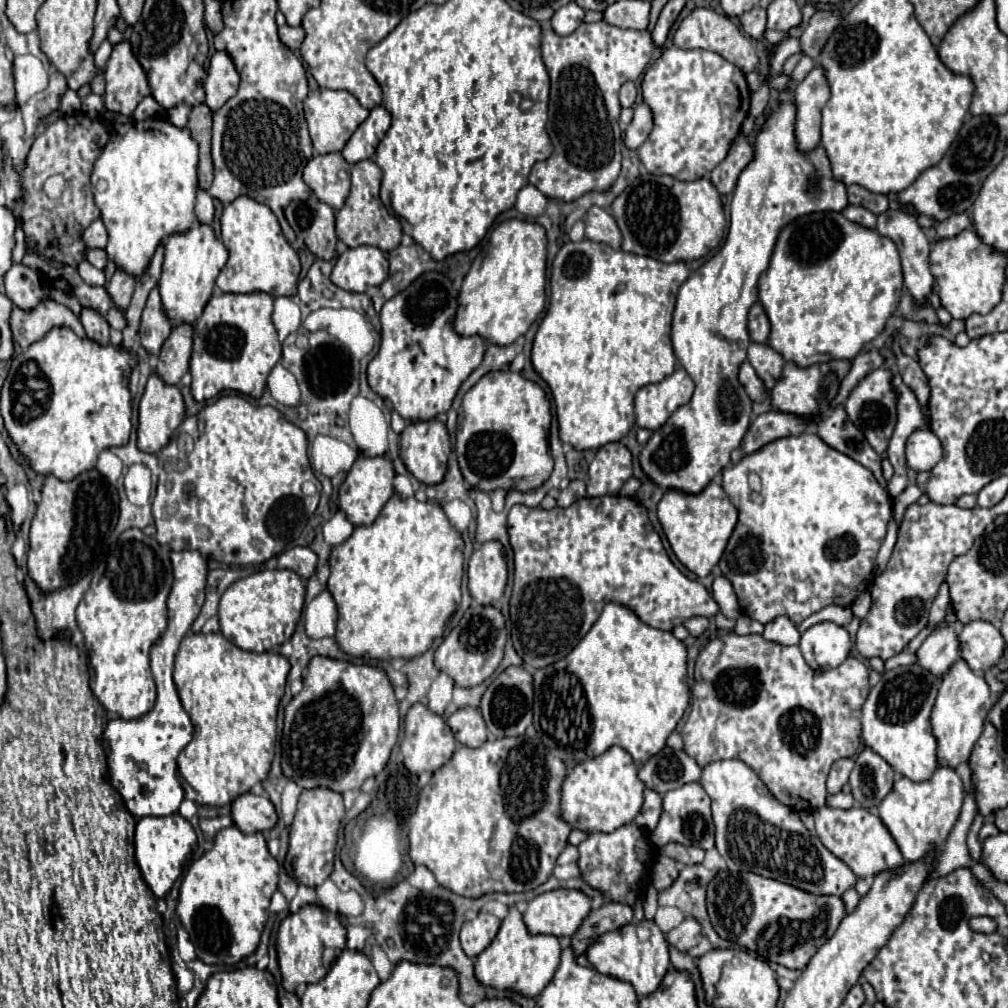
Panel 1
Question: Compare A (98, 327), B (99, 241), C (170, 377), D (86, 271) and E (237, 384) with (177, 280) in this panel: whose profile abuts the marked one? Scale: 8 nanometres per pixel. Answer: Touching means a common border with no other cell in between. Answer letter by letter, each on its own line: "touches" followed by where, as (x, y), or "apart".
A: apart
B: apart
C: touches (183, 323)
D: apart
E: touches (203, 309)

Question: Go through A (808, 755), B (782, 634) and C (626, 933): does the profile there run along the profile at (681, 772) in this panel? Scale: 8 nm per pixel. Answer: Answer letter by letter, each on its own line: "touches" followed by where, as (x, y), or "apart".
A: touches (692, 758)
B: apart
C: apart

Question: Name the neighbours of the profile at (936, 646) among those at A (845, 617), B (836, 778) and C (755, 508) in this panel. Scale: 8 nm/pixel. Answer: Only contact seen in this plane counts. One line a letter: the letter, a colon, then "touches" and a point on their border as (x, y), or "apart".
A: apart
B: apart
C: apart

